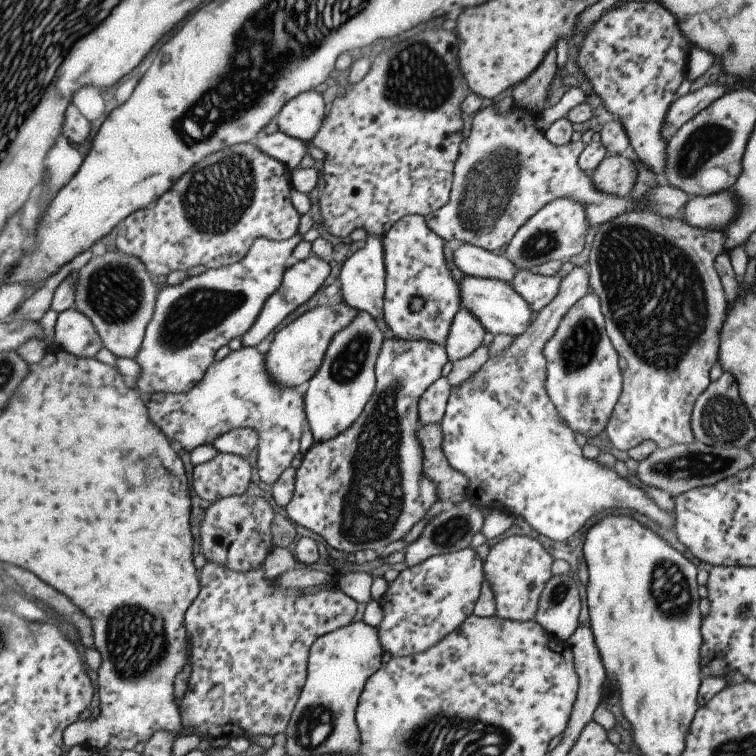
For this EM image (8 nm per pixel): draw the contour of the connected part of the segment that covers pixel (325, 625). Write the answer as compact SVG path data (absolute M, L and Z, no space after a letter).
M207 562L199 573L197 596L191 601L183 617L185 632L190 636L191 672L187 681L186 692L183 693L179 706L179 710L183 710L183 713L180 715L181 723L183 726L195 726L196 733L194 735L198 738L207 737L212 739L225 737L227 740L231 740L233 737L247 736L248 738L249 735L255 735L256 738L259 735L275 738L281 731L285 730L295 701L298 699L300 690L304 685L304 680L306 679L306 660L311 643L317 637L323 636L336 628L341 628L353 620L356 602L351 597L343 594L339 588L321 589L318 593L301 595L300 590L297 590L297 588L287 589L287 591L282 592L272 589L271 583L273 585L273 580L268 582L263 580L263 568L246 573L236 573L235 571L228 571L224 567Z

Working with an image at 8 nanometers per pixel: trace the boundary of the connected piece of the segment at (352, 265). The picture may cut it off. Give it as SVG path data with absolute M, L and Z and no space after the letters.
M366 237L365 246L342 263L337 279L342 302L356 311L368 312L375 320L381 318L384 293L383 249L379 237Z

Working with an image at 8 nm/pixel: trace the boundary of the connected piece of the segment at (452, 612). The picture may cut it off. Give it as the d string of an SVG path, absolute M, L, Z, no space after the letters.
M470 546L430 556L399 571L379 600L383 619L375 628L382 654L389 652L391 657L414 655L449 635L472 613L483 578L482 562Z

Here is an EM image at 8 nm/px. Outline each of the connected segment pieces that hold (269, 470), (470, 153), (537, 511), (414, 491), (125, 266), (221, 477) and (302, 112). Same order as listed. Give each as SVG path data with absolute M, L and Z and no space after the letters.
M241 347L237 351L230 351L221 361L213 361L206 368L203 378L186 393L151 393L143 395L148 419L152 426L156 426L169 440L179 442L184 451L190 452L201 444L212 444L223 433L237 428L249 427L258 434L256 444L257 474L261 481L273 484L279 475L289 467L293 456L298 452L298 442L303 430L304 415L303 399L292 388L279 387L264 371L263 355L255 347Z
M493 102L490 106L483 107L481 110L478 110L476 114L473 116L469 128L469 134L467 134L466 138L462 138L461 144L458 146L458 155L455 159L453 168L452 168L452 185L450 186L449 196L447 202L443 204L442 207L439 207L437 210L430 212L424 216L427 228L434 232L442 241L447 242L447 240L457 240L458 243L469 243L481 248L484 248L486 251L497 250L497 248L501 248L501 246L505 246L512 238L515 232L518 231L520 226L525 224L525 221L528 218L531 218L540 208L543 208L543 205L546 205L548 202L551 202L555 199L560 199L563 197L569 197L574 201L578 201L584 206L584 213L586 216L586 221L589 226L600 225L602 222L607 222L607 220L611 220L615 218L617 215L621 213L627 213L629 211L655 211L657 214L660 214L664 217L675 217L677 213L680 212L684 203L686 203L690 199L690 195L676 189L675 187L671 187L667 184L664 184L662 181L658 184L657 187L653 189L648 189L643 195L639 197L631 197L630 194L627 197L614 197L611 195L607 195L606 193L602 193L601 191L595 190L594 185L591 184L589 172L582 171L577 164L577 159L579 154L585 145L583 145L582 141L569 142L564 144L563 146L553 146L543 134L542 130L535 124L535 122L540 118L541 112L533 112L529 109L522 109L521 107L515 107L513 102L513 107L511 107L508 111L504 113L500 113L496 111L496 104Z
M574 266L562 276L553 300L533 314L530 326L515 336L503 353L489 357L477 372L449 391L439 424L442 430L442 452L450 467L467 479L466 499L473 506L487 510L507 510L511 516L523 519L536 533L553 540L569 538L593 514L611 508L637 510L665 528L674 527L673 514L669 516L659 510L633 482L616 475L611 468L598 466L594 459L582 455L582 448L575 443L572 430L547 396L543 345L551 338L571 305L587 294L587 287L587 272L581 266Z
M395 337L382 339L375 362L375 388L372 390L370 398L367 399L366 405L360 412L358 418L342 433L332 436L330 439L324 440L323 442L314 442L309 447L309 450L303 453L301 462L294 474L294 489L291 498L285 506L286 517L291 522L296 522L296 524L302 525L307 528L307 530L311 530L311 532L314 532L317 536L321 536L331 548L346 553L354 553L356 550L365 550L367 548L380 552L389 542L399 540L407 534L409 529L422 518L425 512L427 512L429 506L438 500L436 497L438 494L434 484L430 480L427 480L427 477L424 477L422 473L422 444L416 433L419 429L417 403L421 393L432 382L435 382L435 380L445 373L447 362L446 349L443 345L424 340L403 340Z
M115 250L91 257L78 270L74 283L74 306L93 324L103 347L115 357L133 359L144 335L144 328L151 318L155 293L155 280L145 272L144 264L136 258Z
M219 453L209 462L192 468L193 492L212 503L231 495L242 495L249 486L249 463L244 457Z
M314 89L290 98L277 113L278 129L287 136L309 143L323 120L321 93Z

